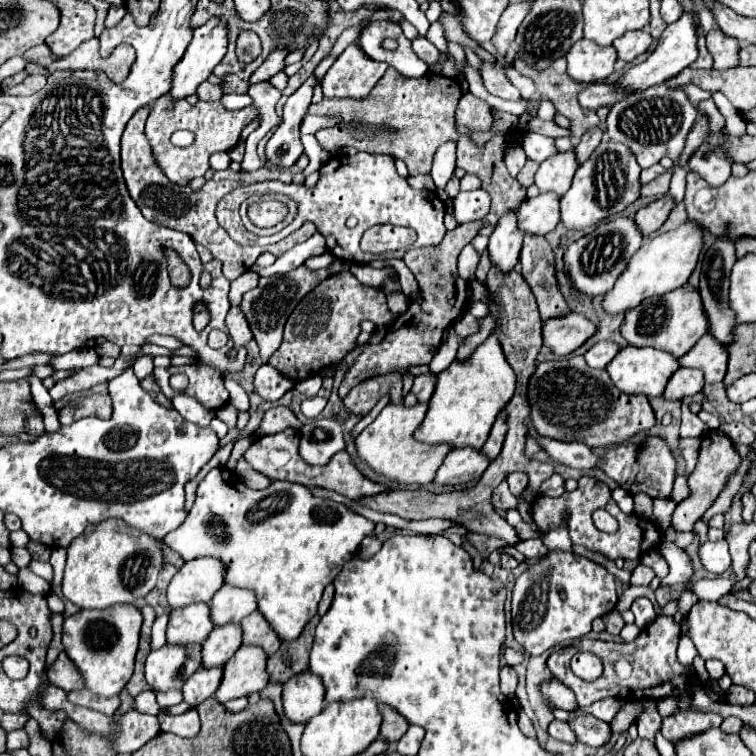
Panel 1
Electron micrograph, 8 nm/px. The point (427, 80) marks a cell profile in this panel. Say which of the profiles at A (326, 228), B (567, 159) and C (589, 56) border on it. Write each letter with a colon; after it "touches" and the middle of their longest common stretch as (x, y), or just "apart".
A: touches (378, 153)
B: apart
C: apart

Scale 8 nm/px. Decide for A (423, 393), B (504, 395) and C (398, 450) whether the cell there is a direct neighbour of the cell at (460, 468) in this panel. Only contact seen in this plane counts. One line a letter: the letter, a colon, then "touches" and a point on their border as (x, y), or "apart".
A: apart
B: touches (464, 447)
C: touches (440, 465)

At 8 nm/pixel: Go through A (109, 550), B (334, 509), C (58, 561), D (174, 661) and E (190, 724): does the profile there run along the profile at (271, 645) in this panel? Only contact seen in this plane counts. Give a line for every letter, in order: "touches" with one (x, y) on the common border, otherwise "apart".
A: apart
B: touches (269, 625)
C: apart
D: apart
E: apart

